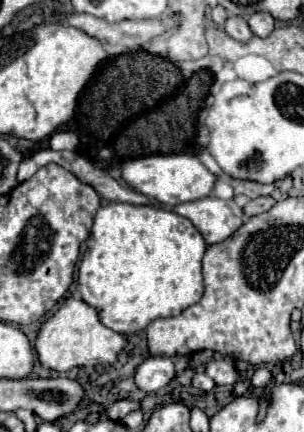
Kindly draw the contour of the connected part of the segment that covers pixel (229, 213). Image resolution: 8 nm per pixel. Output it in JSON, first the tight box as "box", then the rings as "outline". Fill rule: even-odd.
{"box":[171,197,243,245],"outline":[[[203,197],[197,201],[171,207],[173,213],[187,217],[203,235],[207,245],[221,243],[243,225],[243,209],[233,199],[223,201],[217,197]]]}

